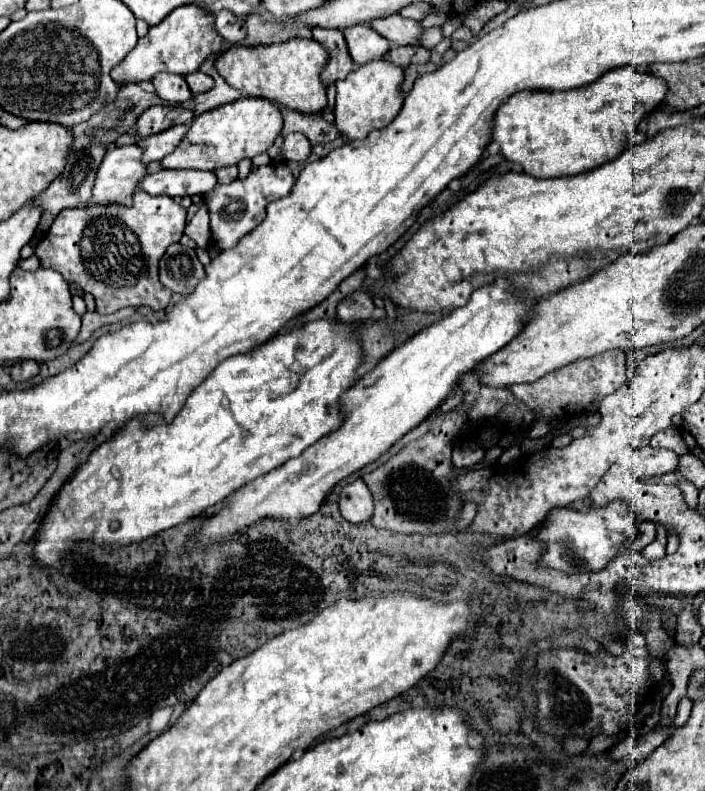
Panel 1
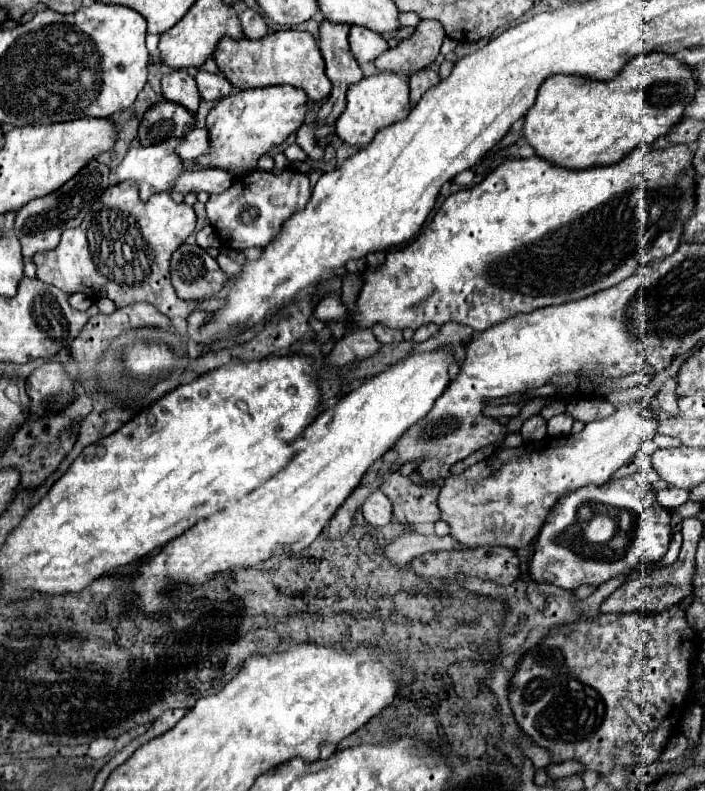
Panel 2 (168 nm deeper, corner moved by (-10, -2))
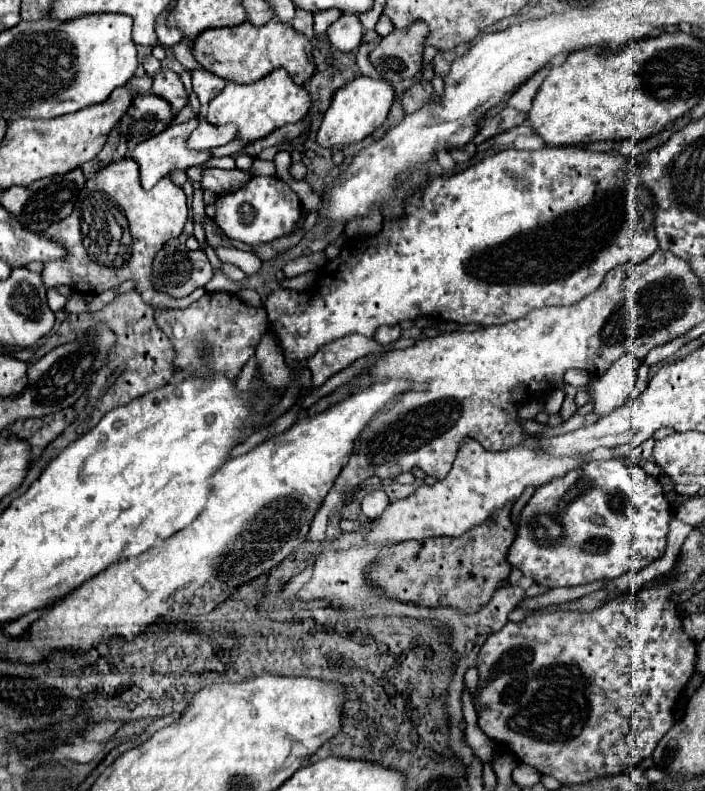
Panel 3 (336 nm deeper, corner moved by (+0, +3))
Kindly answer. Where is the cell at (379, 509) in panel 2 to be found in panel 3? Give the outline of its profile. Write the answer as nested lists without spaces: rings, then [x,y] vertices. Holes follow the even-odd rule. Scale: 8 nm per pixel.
[[[375,489],[375,491],[365,493],[363,501],[361,501],[361,509],[369,519],[379,517],[387,505],[389,505],[389,497],[383,489]]]

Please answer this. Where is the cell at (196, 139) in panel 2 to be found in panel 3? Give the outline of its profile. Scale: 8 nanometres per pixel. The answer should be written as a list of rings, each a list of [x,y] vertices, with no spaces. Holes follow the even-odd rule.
[[[201,121],[199,127],[189,137],[189,147],[193,149],[213,149],[225,145],[237,137],[237,125],[211,125],[209,121]]]

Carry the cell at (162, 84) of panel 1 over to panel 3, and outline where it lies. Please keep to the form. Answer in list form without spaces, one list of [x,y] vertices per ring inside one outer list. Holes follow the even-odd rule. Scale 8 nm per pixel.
[[[163,69],[153,77],[153,93],[169,101],[175,111],[181,111],[189,99],[179,75],[171,69]]]

